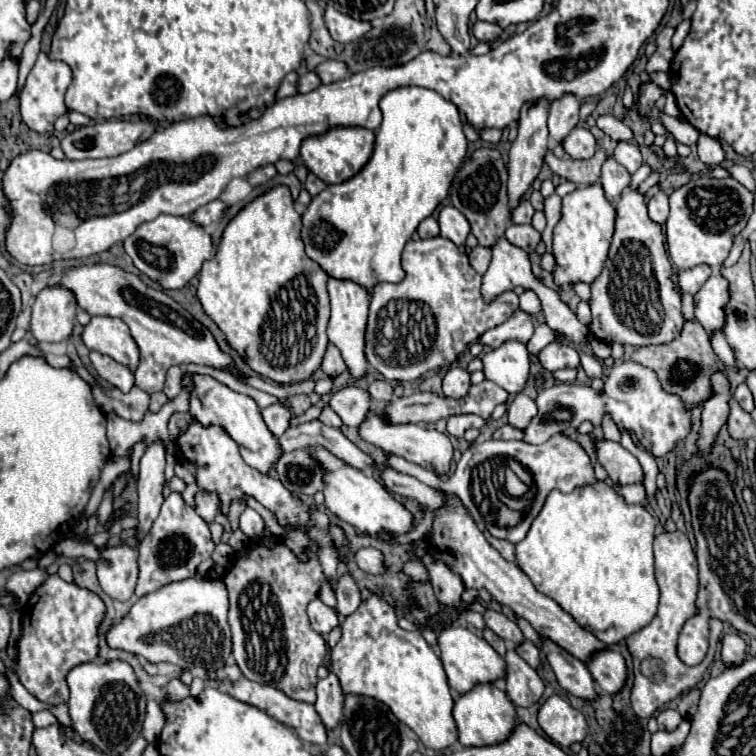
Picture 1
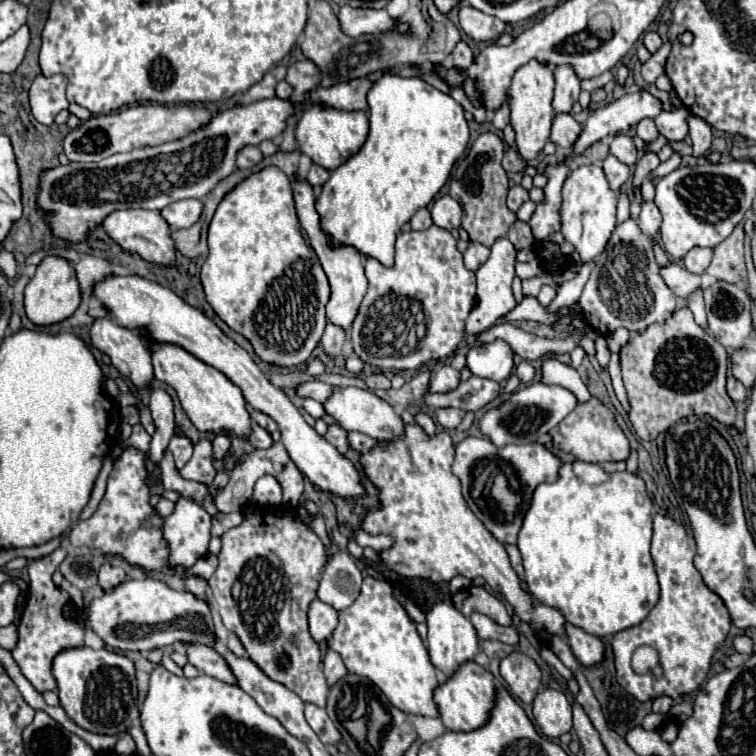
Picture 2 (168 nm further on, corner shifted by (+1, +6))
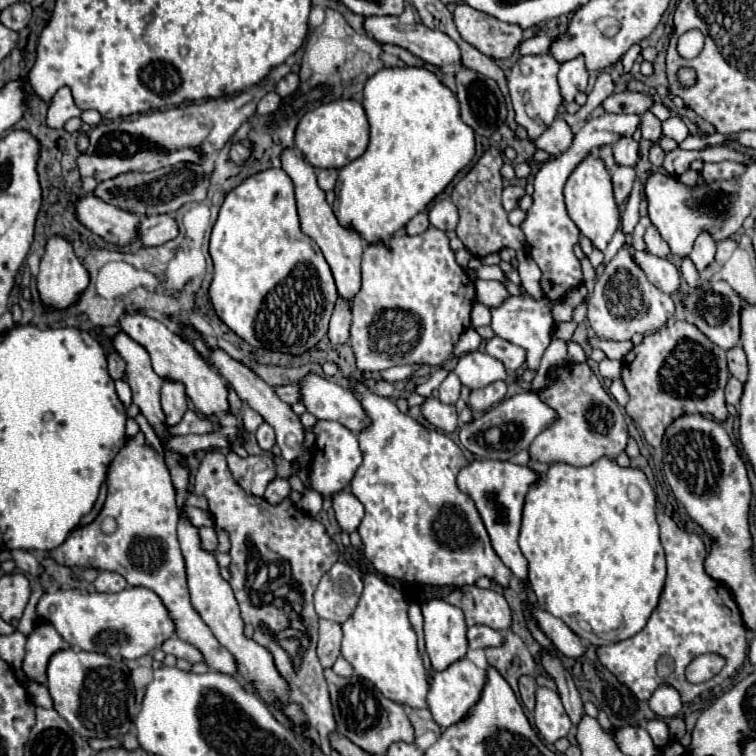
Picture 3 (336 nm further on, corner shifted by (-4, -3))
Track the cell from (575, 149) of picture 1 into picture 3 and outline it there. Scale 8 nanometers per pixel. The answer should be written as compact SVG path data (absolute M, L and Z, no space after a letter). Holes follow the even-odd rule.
M556 118L552 126L548 126L548 130L544 130L544 134L534 140L534 146L548 152L550 156L558 156L564 150L568 150L568 146L572 144L572 138L574 134L570 126L562 118Z

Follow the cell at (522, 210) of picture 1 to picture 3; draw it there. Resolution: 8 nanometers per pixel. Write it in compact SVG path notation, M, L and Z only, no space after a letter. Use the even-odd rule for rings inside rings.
M506 186L502 192L502 206L506 212L518 208L518 200L524 196L524 188L520 186Z

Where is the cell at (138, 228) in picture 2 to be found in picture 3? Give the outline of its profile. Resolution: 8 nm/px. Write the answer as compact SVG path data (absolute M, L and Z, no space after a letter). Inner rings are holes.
M94 194L80 196L74 202L74 214L82 226L112 244L124 246L136 238L138 216L108 204Z

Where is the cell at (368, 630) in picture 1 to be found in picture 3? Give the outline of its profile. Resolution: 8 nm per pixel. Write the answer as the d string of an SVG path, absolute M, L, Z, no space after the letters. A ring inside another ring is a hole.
M366 574L364 592L354 614L342 624L342 634L342 656L358 676L370 680L386 698L398 704L426 708L428 676L418 654L416 632L408 620L408 602L394 586L376 574Z

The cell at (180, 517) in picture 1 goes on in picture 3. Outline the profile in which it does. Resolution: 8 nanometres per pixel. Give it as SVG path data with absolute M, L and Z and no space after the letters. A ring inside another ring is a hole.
M200 528L200 538L202 538L202 544L206 550L214 552L216 546L218 546L218 536L216 536L216 530L214 528Z

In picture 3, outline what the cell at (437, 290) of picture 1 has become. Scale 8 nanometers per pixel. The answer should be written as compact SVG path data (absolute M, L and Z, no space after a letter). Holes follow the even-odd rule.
M430 226L424 234L418 234L418 236L392 236L384 242L378 242L378 244L368 244L364 248L364 254L362 254L362 286L356 294L356 298L352 300L352 326L350 326L350 346L356 354L356 360L358 360L358 368L362 372L382 372L386 368L392 368L392 366L400 366L400 364L430 364L430 366L440 366L454 350L454 344L458 342L460 334L464 330L470 328L470 310L472 310L472 304L474 304L474 284L472 280L468 278L466 270L458 266L456 258L454 258L454 252L450 250L450 244L448 244L448 236L442 232L442 230L436 230L434 226Z

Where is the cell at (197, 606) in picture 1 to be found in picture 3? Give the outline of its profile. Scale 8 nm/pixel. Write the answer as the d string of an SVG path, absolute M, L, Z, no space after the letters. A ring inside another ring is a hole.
M130 586L116 594L84 594L80 590L44 592L36 604L36 614L42 622L52 624L72 648L122 658L146 656L174 634L174 622L168 618L168 610L152 590L142 586Z

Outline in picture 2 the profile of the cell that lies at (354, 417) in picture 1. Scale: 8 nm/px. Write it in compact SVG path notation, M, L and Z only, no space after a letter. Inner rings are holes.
M309 381L309 383L303 383L297 387L297 395L299 397L311 397L311 399L317 399L317 401L327 401L327 397L331 397L331 393L335 391L333 385L327 385L323 381Z

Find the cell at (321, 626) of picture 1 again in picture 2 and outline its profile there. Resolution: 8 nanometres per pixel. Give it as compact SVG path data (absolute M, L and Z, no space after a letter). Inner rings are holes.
M315 599L309 605L309 629L311 629L313 639L317 643L327 641L335 625L337 625L337 611L331 605Z

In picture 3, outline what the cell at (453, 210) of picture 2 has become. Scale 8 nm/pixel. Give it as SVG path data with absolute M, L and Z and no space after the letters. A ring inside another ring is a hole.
M440 200L432 204L432 208L428 210L428 218L432 226L448 232L448 230L454 230L458 224L458 210L450 200Z

